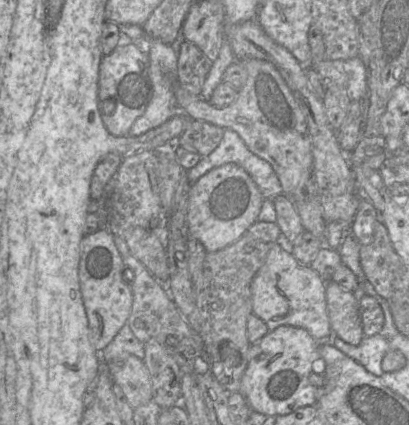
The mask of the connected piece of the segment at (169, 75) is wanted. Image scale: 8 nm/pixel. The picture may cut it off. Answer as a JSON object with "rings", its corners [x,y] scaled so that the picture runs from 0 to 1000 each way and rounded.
{"rings":[[[367,94],[357,108],[374,224],[352,266],[318,304],[318,322],[337,322],[384,301],[433,268],[425,224],[433,129],[416,104]]]}

